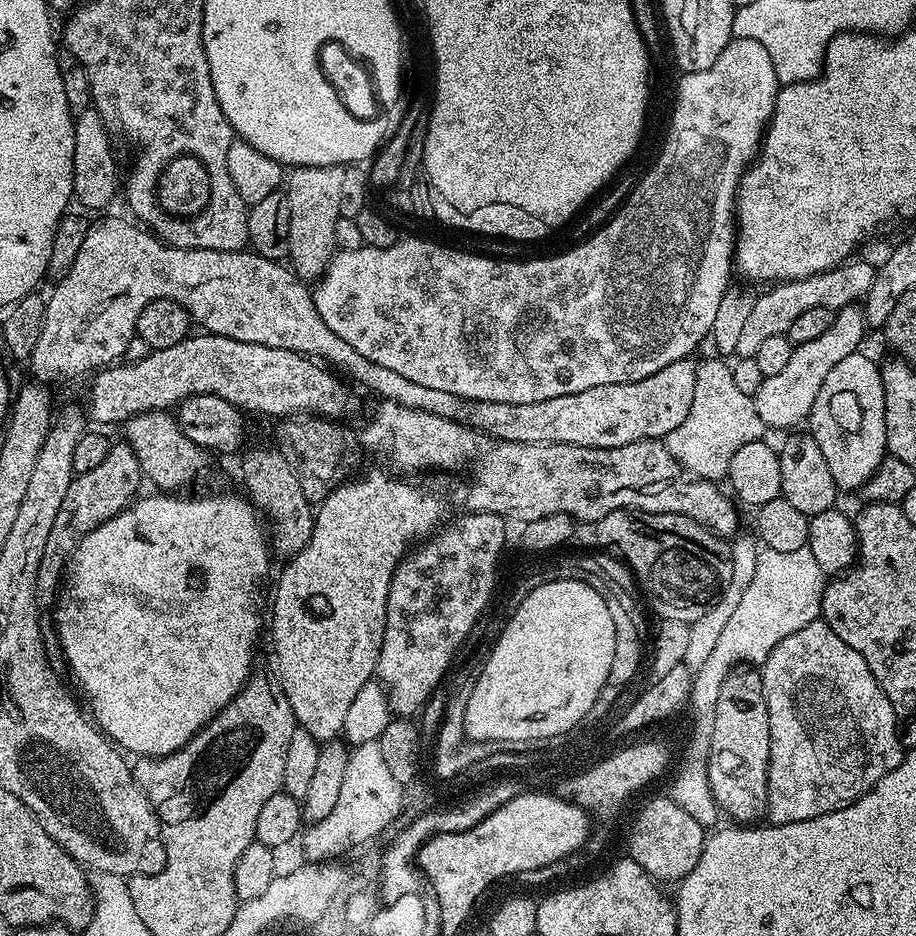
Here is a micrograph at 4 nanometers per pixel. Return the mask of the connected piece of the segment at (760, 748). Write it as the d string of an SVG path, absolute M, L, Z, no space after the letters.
M734 670L718 690L718 710L714 714L708 767L708 788L716 804L736 822L756 822L768 810L768 759L770 758L770 714L764 693L764 677L759 671Z

